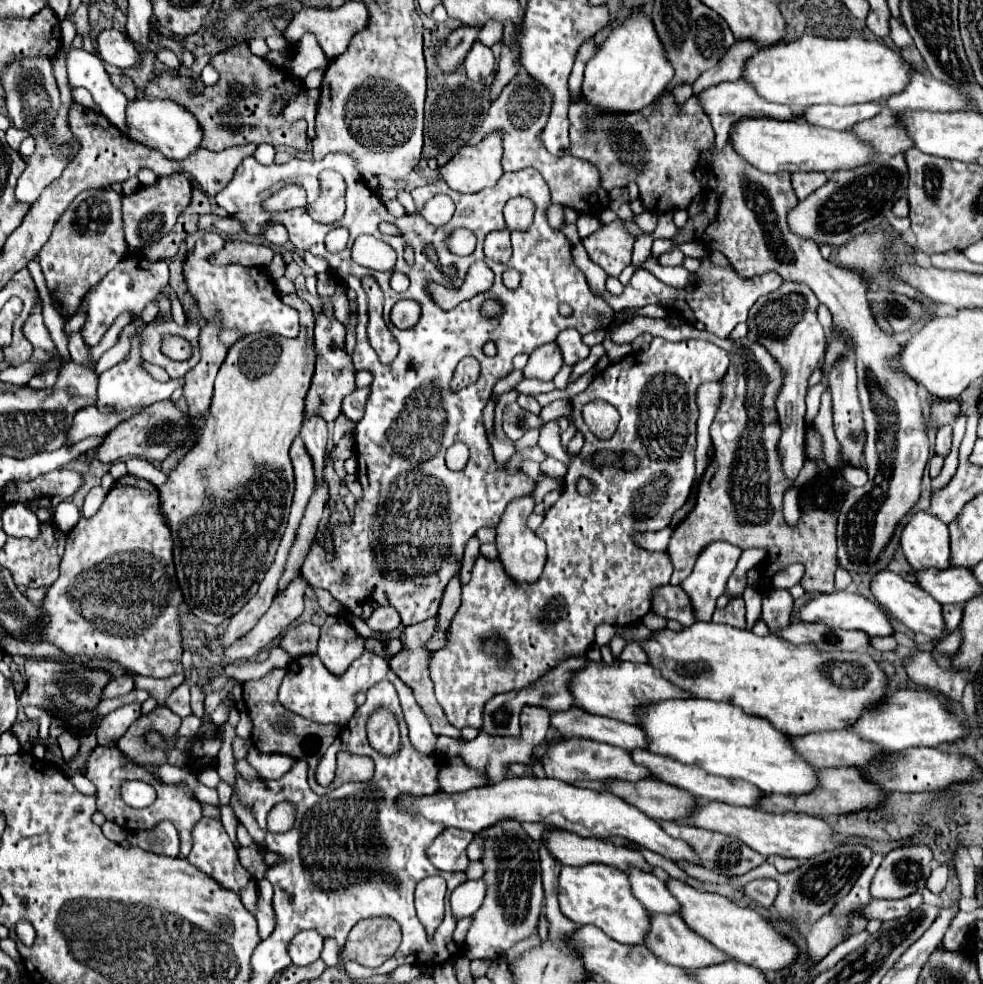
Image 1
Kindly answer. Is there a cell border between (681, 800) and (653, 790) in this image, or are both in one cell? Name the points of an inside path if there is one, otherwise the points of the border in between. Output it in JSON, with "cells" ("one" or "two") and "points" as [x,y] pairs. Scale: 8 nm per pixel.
{"cells":"one","points":[[668,792]]}

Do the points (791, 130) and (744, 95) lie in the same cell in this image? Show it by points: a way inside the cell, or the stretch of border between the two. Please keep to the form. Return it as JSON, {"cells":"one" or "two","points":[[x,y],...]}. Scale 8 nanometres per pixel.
{"cells":"two","points":[[729,143],[729,131],[735,121],[740,121],[747,117],[770,117],[783,121],[798,119]]}

